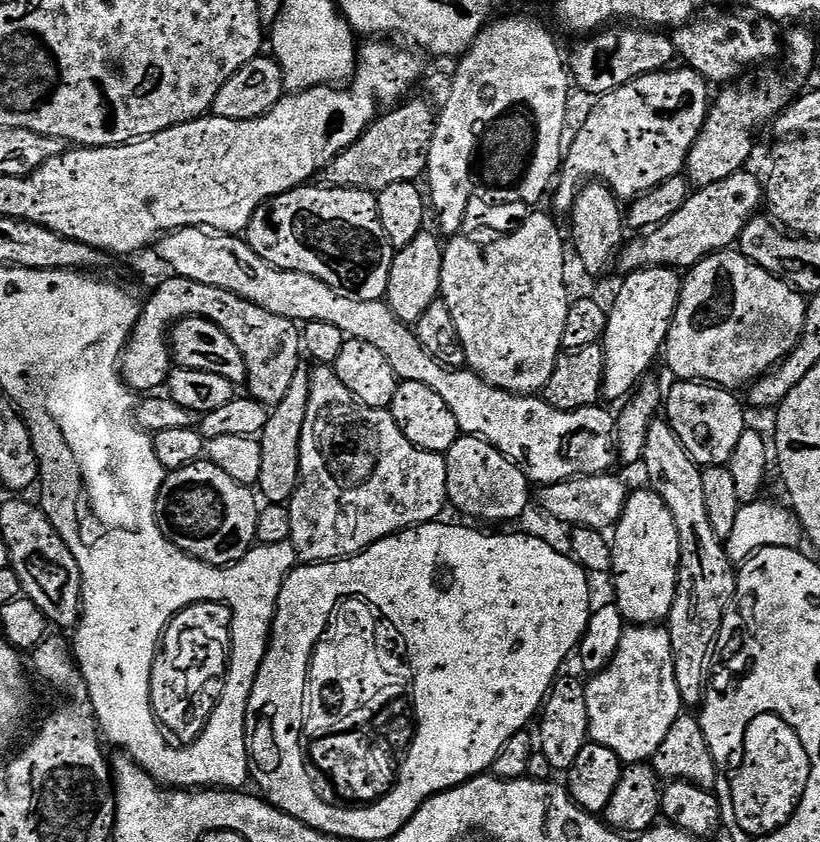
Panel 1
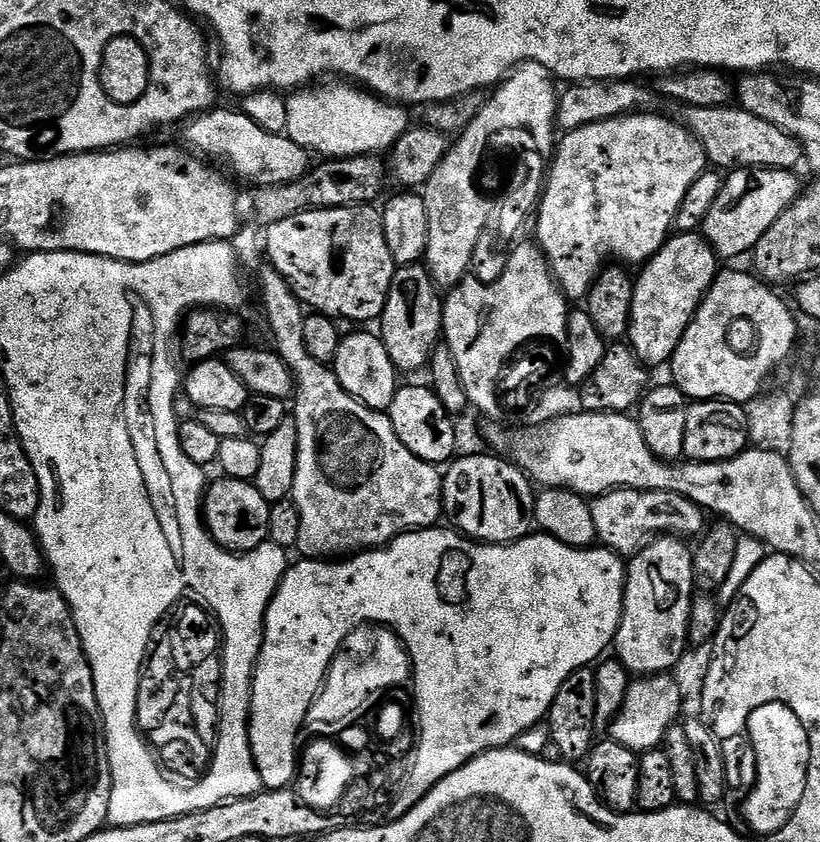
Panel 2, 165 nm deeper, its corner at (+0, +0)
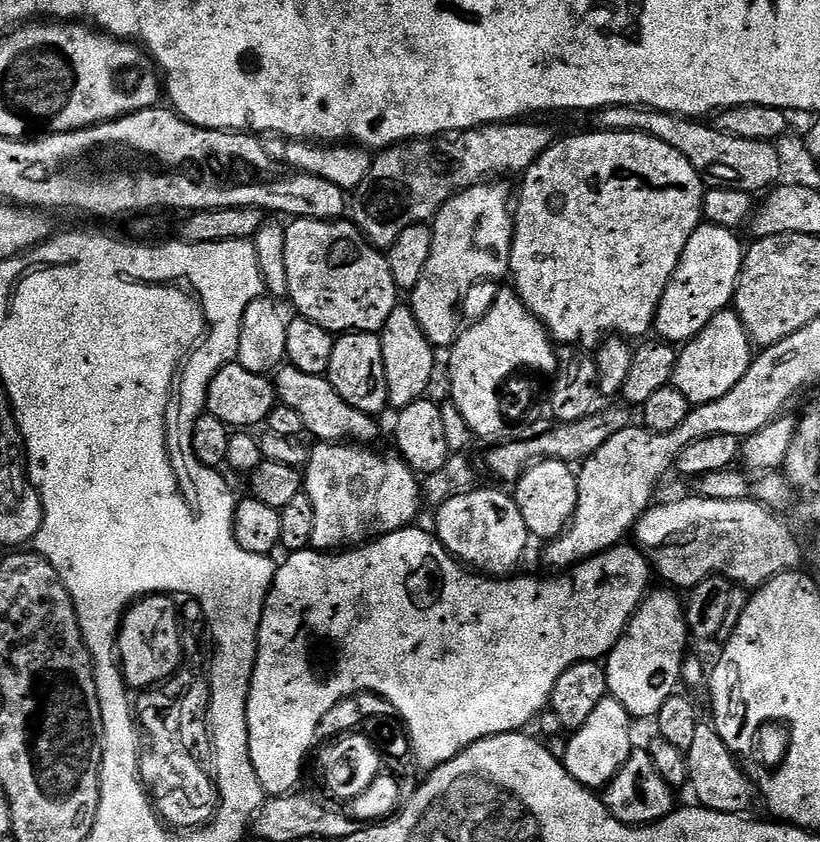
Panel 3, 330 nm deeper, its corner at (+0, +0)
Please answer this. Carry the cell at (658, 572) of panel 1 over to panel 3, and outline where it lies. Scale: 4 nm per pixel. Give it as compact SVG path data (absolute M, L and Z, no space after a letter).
M649 591L632 615L628 629L606 657L604 673L608 679L608 695L622 702L637 721L651 721L658 710L662 710L666 698L677 695L679 688L676 687L681 687L684 661L689 655L690 633L684 616L685 605L675 591L664 591L668 592Z

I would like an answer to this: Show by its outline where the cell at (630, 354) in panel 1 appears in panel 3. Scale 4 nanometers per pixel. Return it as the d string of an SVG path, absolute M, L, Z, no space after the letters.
M707 222L701 223L694 234L690 234L690 242L686 242L686 250L682 250L682 258L656 311L654 332L659 339L683 345L693 340L718 313L735 301L746 251L736 236L739 235L733 229Z

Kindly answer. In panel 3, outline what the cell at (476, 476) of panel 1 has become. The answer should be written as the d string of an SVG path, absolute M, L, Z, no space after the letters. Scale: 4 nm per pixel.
M473 487L471 490L462 491L450 497L443 505L435 509L436 528L434 535L444 549L455 556L461 564L477 573L489 578L507 578L517 571L520 559L528 548L530 533L526 526L526 518L522 518L522 510L518 510L515 495L499 492L496 488Z

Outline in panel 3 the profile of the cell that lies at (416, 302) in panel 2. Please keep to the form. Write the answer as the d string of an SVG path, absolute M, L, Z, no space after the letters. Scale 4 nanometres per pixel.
M396 307L390 318L386 318L378 335L382 342L382 362L386 370L389 405L399 410L410 406L415 400L425 399L429 395L432 375L436 372L438 352L426 338L426 334L422 334L422 326L418 326L418 318L414 318L411 307Z

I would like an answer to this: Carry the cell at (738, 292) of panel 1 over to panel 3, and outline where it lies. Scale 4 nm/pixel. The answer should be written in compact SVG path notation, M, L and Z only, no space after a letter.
M725 310L679 349L671 387L677 388L688 399L689 405L714 402L742 382L742 374L746 374L753 359L754 345L739 314L735 310Z

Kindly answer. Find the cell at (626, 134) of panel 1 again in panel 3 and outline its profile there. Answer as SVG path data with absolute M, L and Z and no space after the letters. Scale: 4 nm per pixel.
M588 130L585 136L568 136L565 140L557 139L553 142L530 165L528 171L523 173L520 182L520 205L517 208L515 205L514 208L514 231L508 263L511 287L519 294L524 305L543 322L553 341L560 346L595 350L608 337L633 338L632 336L644 335L647 337L653 331L662 294L666 294L666 286L672 280L674 270L682 258L682 250L686 250L690 234L694 234L694 230L702 223L706 184L694 170L694 166L690 166L690 162L686 162L686 158L682 158L682 154L674 150L674 146L666 146L666 142L653 136L641 132Z

